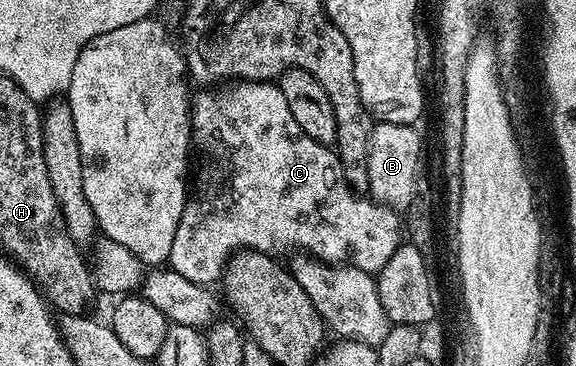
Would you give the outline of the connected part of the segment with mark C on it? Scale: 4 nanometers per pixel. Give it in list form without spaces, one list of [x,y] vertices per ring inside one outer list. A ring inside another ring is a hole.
[[[241,79],[228,82],[219,92],[203,91],[194,96],[191,101],[191,130],[193,132],[193,147],[197,152],[197,163],[199,159],[199,176],[194,176],[193,190],[190,192],[185,209],[181,213],[181,221],[177,225],[177,233],[173,233],[173,249],[169,260],[170,270],[181,273],[181,277],[189,277],[189,281],[211,285],[222,276],[223,269],[227,265],[229,256],[241,250],[266,251],[268,253],[280,253],[287,251],[290,247],[299,247],[304,252],[310,253],[314,258],[323,260],[324,263],[342,264],[344,260],[350,266],[378,273],[385,261],[393,257],[393,253],[401,242],[401,219],[390,207],[384,207],[382,203],[376,203],[367,195],[356,195],[347,183],[343,172],[343,166],[338,154],[330,146],[313,141],[297,120],[293,118],[293,112],[289,104],[285,102],[285,93],[281,93],[278,85],[271,81],[260,81],[258,79]]]

